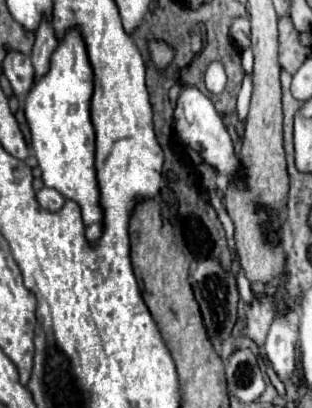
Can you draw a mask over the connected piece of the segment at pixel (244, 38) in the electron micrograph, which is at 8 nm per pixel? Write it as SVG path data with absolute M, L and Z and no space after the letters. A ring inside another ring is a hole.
M237 17L231 25L231 39L233 43L239 47L239 51L247 49L251 45L251 37L249 37L249 19L247 17Z

